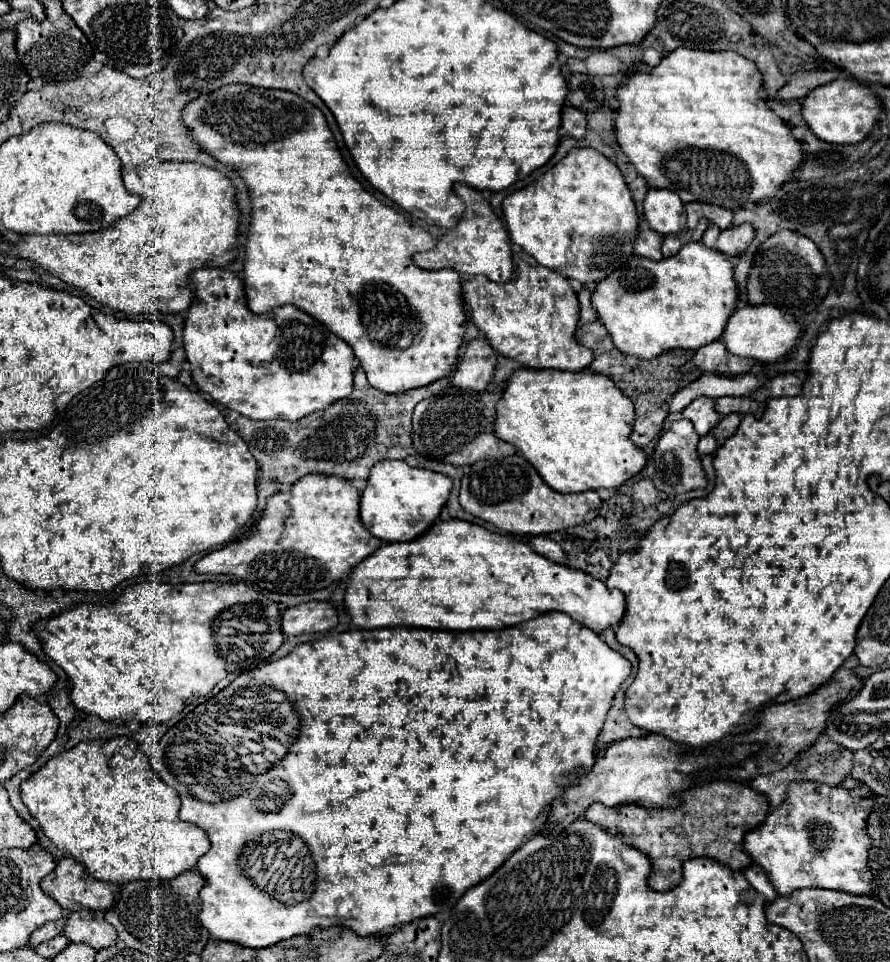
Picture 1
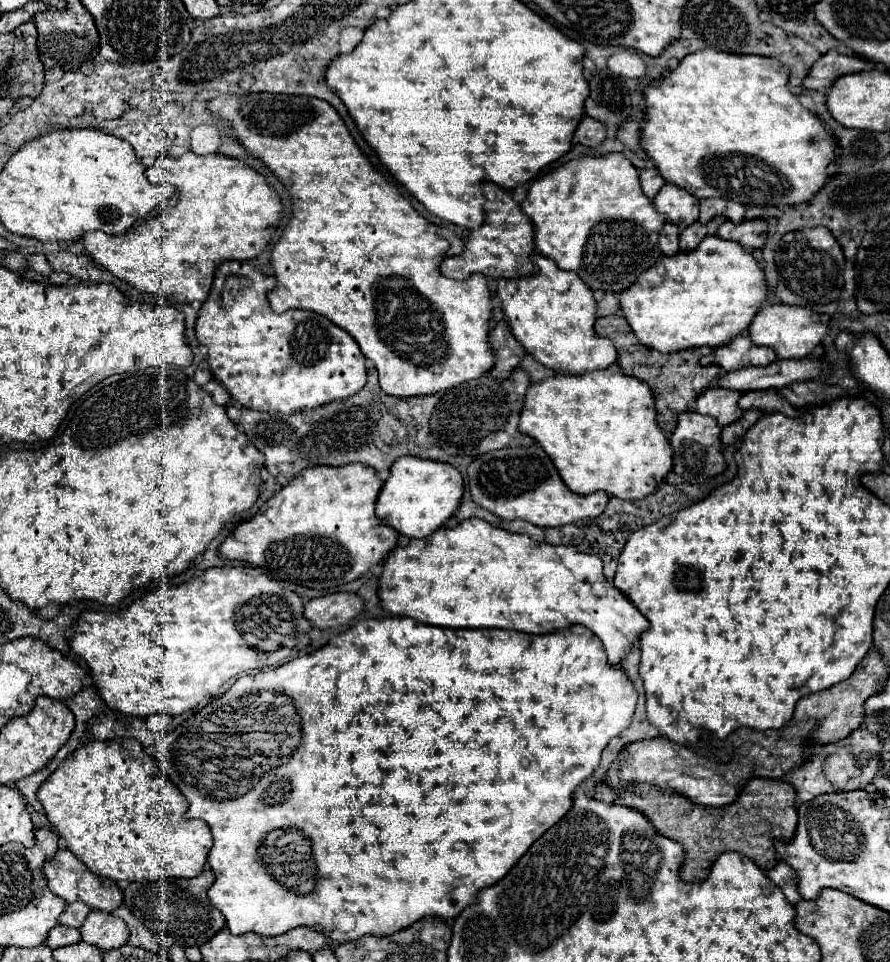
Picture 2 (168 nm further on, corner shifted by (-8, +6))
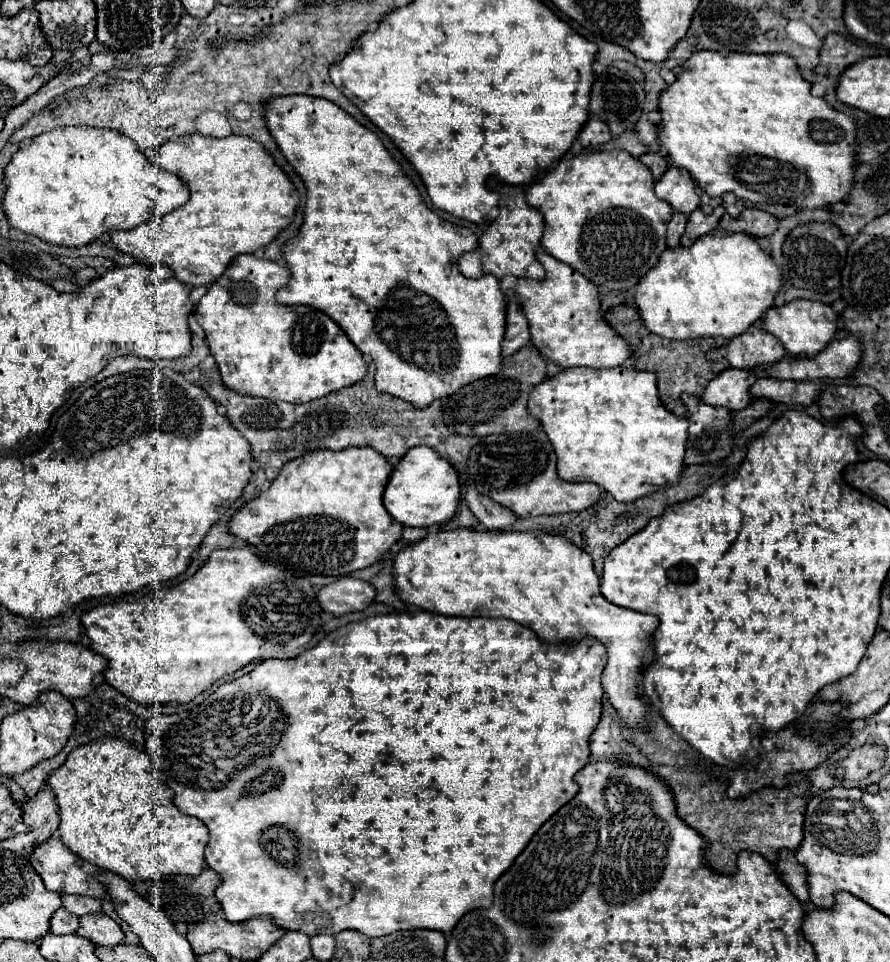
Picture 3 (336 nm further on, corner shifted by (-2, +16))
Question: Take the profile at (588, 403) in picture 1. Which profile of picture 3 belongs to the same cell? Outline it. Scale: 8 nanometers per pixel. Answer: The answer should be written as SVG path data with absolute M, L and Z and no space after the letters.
M626 366L610 370L570 368L546 378L532 390L528 412L542 422L558 456L558 474L566 482L596 482L618 502L636 502L662 486L678 484L684 472L688 418L676 416L664 408L654 372L638 372Z

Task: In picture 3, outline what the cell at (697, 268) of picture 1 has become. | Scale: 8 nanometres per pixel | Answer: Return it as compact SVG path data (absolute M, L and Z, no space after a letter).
M714 232L698 238L690 248L668 248L660 256L660 264L652 268L636 286L636 304L644 326L668 340L690 338L736 338L746 332L754 322L762 320L764 312L774 306L774 298L782 288L782 270L774 264L772 256L760 248L756 238L748 234Z

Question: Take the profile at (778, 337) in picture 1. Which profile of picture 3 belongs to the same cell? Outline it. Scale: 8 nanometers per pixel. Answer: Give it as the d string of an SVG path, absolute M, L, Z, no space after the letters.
M794 300L780 308L778 306L770 308L768 314L764 314L762 324L764 324L764 330L774 334L792 356L814 356L814 354L822 352L828 346L828 342L832 340L832 336L836 334L838 314L824 302Z

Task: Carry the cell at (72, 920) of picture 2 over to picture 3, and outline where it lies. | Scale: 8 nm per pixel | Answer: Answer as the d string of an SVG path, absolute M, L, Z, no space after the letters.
M62 896L62 906L76 914L76 916L84 916L84 914L90 914L90 912L96 912L100 910L102 906L102 900L98 898L90 898L90 896Z

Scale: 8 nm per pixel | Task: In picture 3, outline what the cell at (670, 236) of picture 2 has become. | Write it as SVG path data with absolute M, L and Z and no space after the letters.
M674 212L670 224L668 224L668 246L670 248L676 248L680 244L680 238L686 230L686 222L688 222L688 216L682 214L682 212Z

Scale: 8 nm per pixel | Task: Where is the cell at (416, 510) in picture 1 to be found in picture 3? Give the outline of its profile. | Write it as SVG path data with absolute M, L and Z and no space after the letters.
M416 446L402 456L400 464L394 468L386 492L384 506L404 526L428 528L442 526L450 522L460 504L460 478L454 466L444 460L430 446Z

